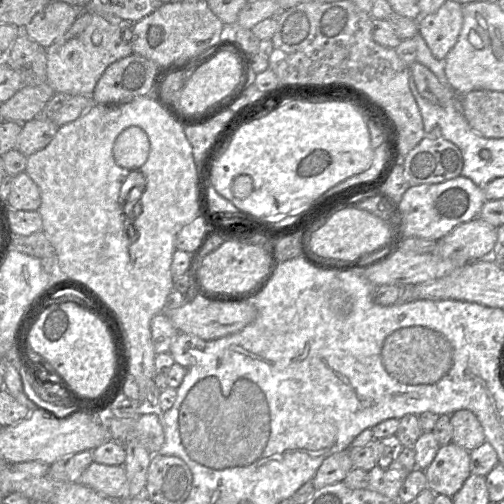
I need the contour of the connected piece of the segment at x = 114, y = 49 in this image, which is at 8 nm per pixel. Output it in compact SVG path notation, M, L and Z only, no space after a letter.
M81 10L69 30L47 48L47 83L56 93L92 95L97 82L113 62L133 53L131 42L124 41L122 31L135 22L114 16L102 16Z

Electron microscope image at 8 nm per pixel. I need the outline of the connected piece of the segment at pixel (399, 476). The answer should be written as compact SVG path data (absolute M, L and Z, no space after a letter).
M396 460L391 463L377 464L368 472L367 488L391 499L397 499L399 490L410 472Z

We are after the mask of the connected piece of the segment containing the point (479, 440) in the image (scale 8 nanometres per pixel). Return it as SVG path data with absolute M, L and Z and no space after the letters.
M462 409L450 415L453 427L452 443L472 451L485 442L485 434L476 415L467 409Z

